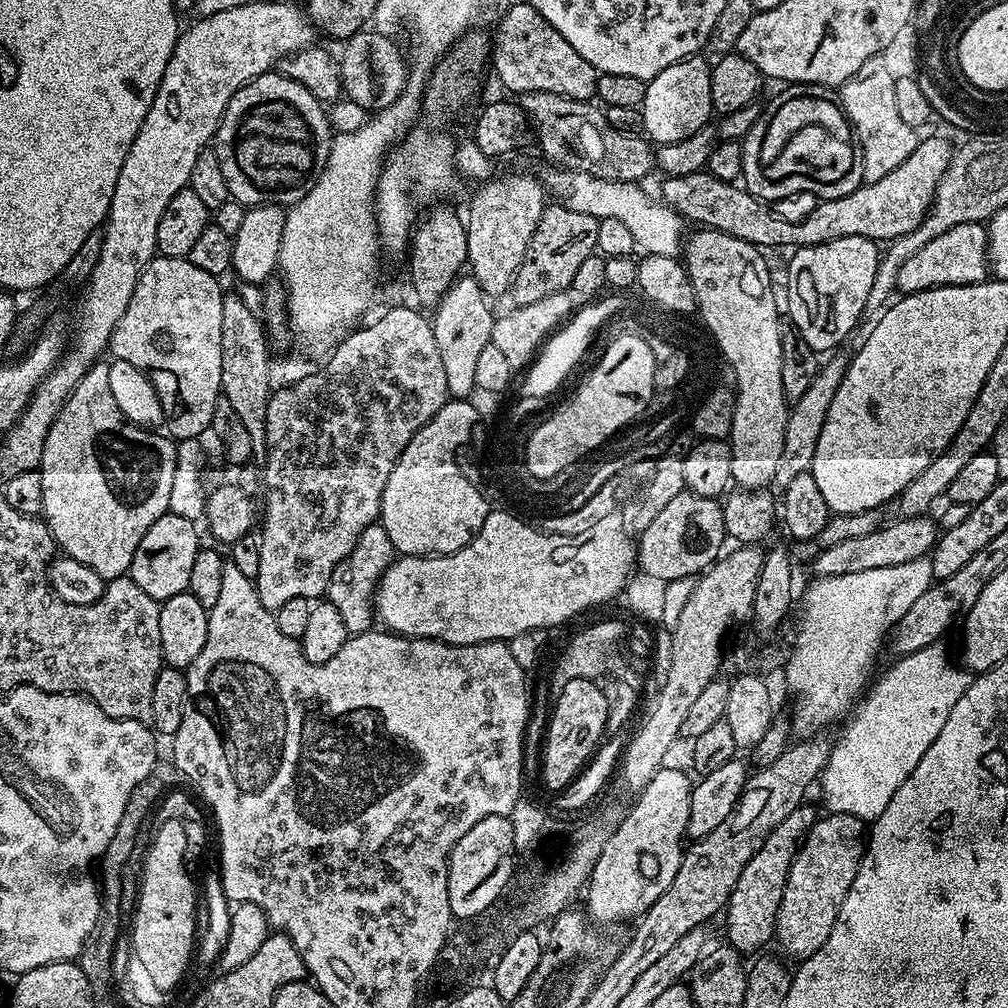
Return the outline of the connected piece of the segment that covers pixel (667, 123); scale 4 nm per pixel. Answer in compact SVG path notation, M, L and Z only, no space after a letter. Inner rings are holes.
M700 54L687 56L682 62L674 62L674 66L666 66L662 74L647 81L642 132L653 145L682 142L682 138L690 138L698 130L709 127L711 120L708 119L714 116L710 98L712 64L702 57Z

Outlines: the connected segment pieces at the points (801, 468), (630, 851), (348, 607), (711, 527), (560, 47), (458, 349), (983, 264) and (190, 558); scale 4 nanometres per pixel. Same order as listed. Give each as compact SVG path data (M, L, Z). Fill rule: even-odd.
M840 354L831 355L829 357L830 362L817 371L810 386L803 392L802 398L795 401L789 411L782 458L778 458L777 469L770 485L773 493L782 494L795 475L811 469L814 451L817 450L818 437L822 432L822 426L825 424L826 414L829 412L833 396L837 393L837 388L841 384L841 378L843 378L847 368L847 357L836 355Z
M662 766L650 778L644 791L635 797L632 809L617 823L612 831L610 842L602 850L602 858L592 871L592 877L586 885L586 897L588 896L588 908L586 912L593 921L600 924L616 924L619 920L628 920L639 917L645 908L658 902L658 898L674 882L674 874L678 874L680 860L686 851L686 831L690 816L690 798L692 797L693 777L688 777L680 768L668 768Z
M377 522L362 532L354 550L350 550L348 557L333 570L326 600L336 607L338 614L342 614L342 622L346 622L349 633L359 634L373 627L376 590L380 586L380 579L384 576L385 570L392 565L393 559L394 549L390 542L390 534L386 534L384 527Z
M684 491L654 517L654 522L639 533L636 544L636 563L645 576L669 582L696 578L712 567L721 555L726 533L724 509L719 499Z
M517 2L511 5L499 17L500 25L496 28L496 52L494 48L494 64L496 60L496 76L509 88L512 94L523 94L526 92L545 92L546 94L558 94L562 98L571 100L591 101L596 95L596 77L598 75L596 68L534 10L527 2Z
M464 274L452 283L435 309L432 329L446 373L449 397L468 398L473 395L471 392L477 391L478 358L482 358L482 350L486 350L486 346L492 342L494 312L488 309L487 303L489 301L475 278Z
M983 223L964 224L938 234L922 250L910 254L898 270L896 287L901 293L924 292L927 288L958 286L959 284L979 284L989 275L988 229Z
M167 511L162 518L158 518L158 522L154 522L154 526L150 526L150 530L146 530L146 534L142 534L142 542L138 542L138 550L134 550L127 575L132 576L137 590L145 592L149 601L163 602L174 598L174 594L188 591L190 570L202 547L196 528L193 521Z

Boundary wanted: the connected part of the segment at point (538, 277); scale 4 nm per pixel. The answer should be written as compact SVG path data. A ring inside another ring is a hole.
M552 203L545 207L542 218L538 218L538 226L530 238L530 246L526 246L522 266L518 266L518 274L510 289L513 305L538 302L538 298L546 294L571 289L578 266L596 252L600 221L590 214L578 214L578 210L565 208L563 203Z

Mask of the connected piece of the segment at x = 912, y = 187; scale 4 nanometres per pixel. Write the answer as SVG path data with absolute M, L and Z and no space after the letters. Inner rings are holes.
M928 136L925 140L923 137L917 143L914 154L910 154L910 158L906 158L906 162L898 166L898 170L890 170L890 174L886 174L886 178L878 178L878 182L861 183L860 187L850 194L842 194L842 198L813 203L816 205L801 220L787 220L784 216L772 216L771 210L768 209L771 207L757 196L751 196L747 188L737 186L735 183L722 182L710 175L707 170L685 176L667 177L663 181L665 184L662 196L684 217L685 221L692 223L693 220L696 226L737 236L761 250L767 250L767 248L795 250L806 246L818 246L822 242L834 242L834 238L854 238L855 236L870 238L877 242L891 242L899 236L913 232L926 218L936 197L938 182L942 182L948 169L948 149L951 145L947 139L943 140L940 136Z

